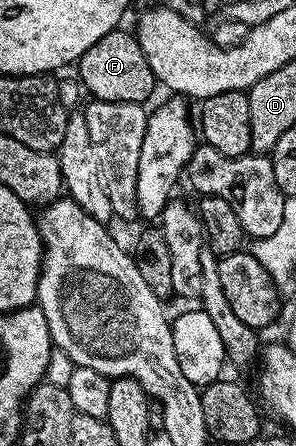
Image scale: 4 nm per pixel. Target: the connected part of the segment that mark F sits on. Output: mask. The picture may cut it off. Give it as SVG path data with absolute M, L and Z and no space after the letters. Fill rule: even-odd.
M123 28L110 30L89 52L85 52L77 63L79 78L88 90L92 99L101 101L129 101L146 103L146 98L154 90L157 83L153 76L153 68L149 68L149 60L145 60L145 52L141 52L141 44L134 33L123 31Z

